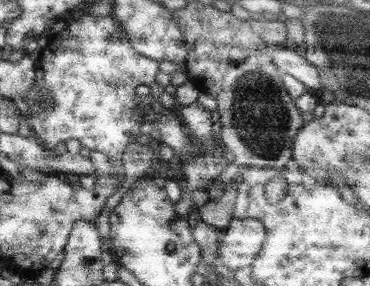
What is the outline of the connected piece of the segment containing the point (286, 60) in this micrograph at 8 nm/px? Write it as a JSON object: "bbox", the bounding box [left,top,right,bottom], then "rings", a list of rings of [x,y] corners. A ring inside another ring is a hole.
{"bbox":[272,46,321,94],"rings":[[[295,46],[290,48],[272,47],[273,64],[282,77],[291,76],[305,84],[311,93],[320,94],[321,84],[318,69],[306,58],[297,53]]]}

